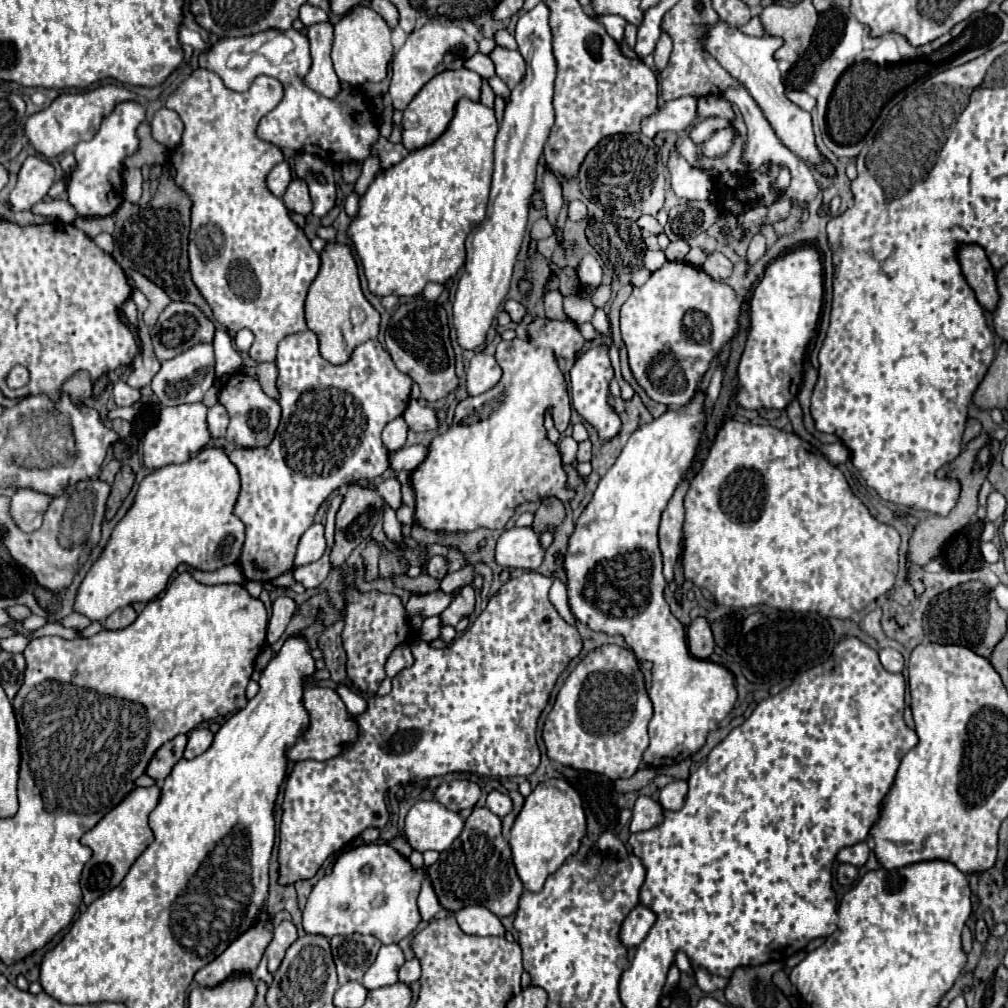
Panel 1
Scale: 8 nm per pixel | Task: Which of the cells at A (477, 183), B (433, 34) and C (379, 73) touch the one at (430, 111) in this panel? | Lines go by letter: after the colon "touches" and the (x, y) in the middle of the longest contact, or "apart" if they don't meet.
A: touches (448, 122)
B: touches (426, 83)
C: apart

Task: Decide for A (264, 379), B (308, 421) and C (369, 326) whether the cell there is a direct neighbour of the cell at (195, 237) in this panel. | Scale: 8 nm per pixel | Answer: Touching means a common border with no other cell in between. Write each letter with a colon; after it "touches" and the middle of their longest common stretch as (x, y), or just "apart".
A: touches (266, 361)
B: touches (283, 339)
C: touches (308, 290)

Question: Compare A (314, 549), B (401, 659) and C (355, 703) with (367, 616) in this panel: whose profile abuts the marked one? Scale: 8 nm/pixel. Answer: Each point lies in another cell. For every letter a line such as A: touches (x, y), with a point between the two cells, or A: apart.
A: apart
B: touches (388, 656)
C: touches (357, 691)

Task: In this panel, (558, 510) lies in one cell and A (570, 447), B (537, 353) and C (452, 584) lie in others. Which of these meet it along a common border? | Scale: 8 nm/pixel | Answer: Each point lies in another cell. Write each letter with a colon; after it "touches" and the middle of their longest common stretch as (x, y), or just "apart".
A: apart
B: touches (554, 497)
C: apart

